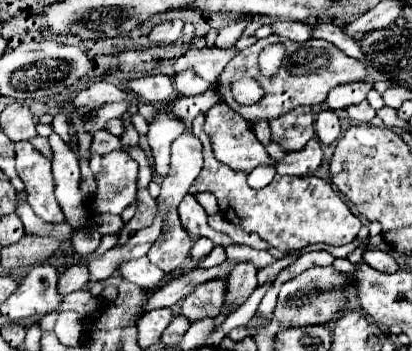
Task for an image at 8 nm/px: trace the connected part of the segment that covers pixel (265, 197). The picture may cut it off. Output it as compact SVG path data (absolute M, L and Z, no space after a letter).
M205 117L193 121L193 135L201 139L203 146L204 165L199 177L191 185L191 195L209 191L217 197L221 215L231 221L233 225L245 229L247 233L257 233L269 245L277 247L279 251L297 251L315 243L327 245L345 245L351 243L359 229L361 221L351 213L345 201L341 201L339 193L333 191L331 183L319 177L298 177L276 174L273 181L263 189L251 189L245 183L245 173L233 171L227 165L217 161L213 155L213 145L209 135L203 131Z

